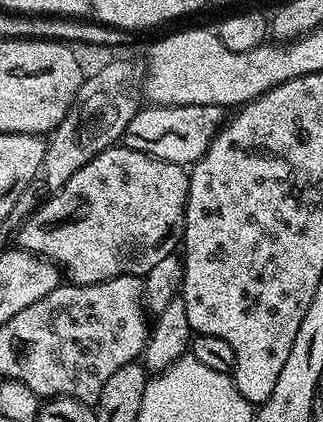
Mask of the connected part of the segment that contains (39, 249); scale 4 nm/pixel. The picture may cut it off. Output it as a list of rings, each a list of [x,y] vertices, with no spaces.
[[[115,146],[96,154],[58,192],[51,192],[16,230],[17,247],[57,264],[72,284],[99,284],[117,276],[145,278],[148,270],[163,258],[175,255],[186,225],[186,203],[190,173],[181,164],[164,162],[155,156]]]

